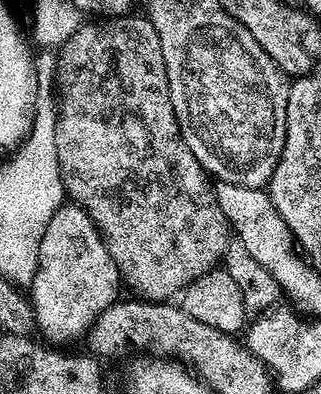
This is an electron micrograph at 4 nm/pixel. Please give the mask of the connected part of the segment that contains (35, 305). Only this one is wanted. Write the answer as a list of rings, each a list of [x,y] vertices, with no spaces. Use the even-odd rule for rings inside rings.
[[[65,203],[59,205],[54,211],[54,219],[50,219],[49,225],[46,226],[46,235],[42,235],[42,247],[38,251],[38,271],[34,275],[32,284],[30,286],[30,300],[32,308],[36,311],[36,324],[39,330],[43,331],[50,337],[76,337],[85,334],[91,328],[93,322],[96,321],[98,315],[102,315],[102,311],[106,311],[106,307],[110,307],[121,296],[122,278],[118,267],[114,263],[114,259],[108,250],[108,244],[104,241],[103,234],[100,233],[100,228],[92,221],[90,214],[84,209],[82,205],[75,203]]]

